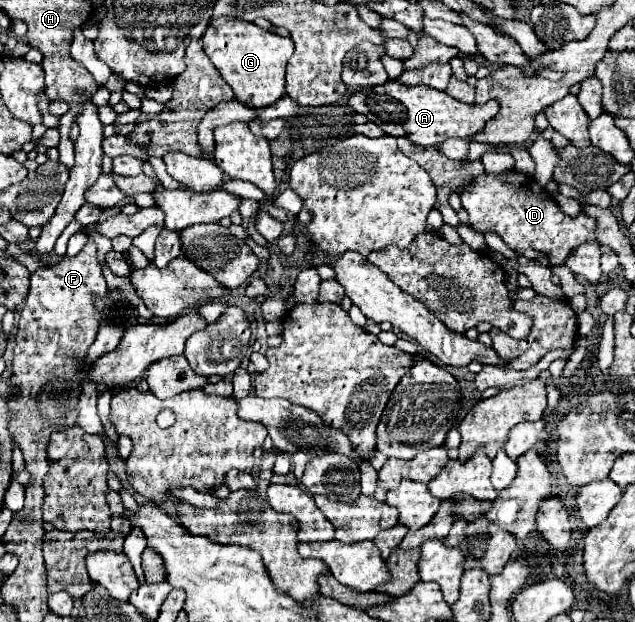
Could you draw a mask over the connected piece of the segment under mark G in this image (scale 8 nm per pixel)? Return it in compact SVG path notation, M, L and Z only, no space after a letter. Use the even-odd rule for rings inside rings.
M219 16L207 26L201 44L225 82L231 84L235 100L251 108L265 108L285 96L285 66L293 54L293 40L263 30L253 22Z

